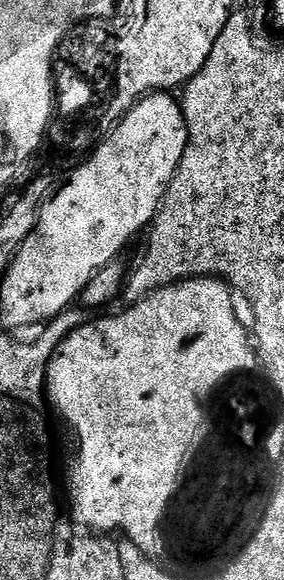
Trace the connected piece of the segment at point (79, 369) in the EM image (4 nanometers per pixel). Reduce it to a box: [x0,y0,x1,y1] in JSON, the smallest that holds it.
[44,278,260,560]

